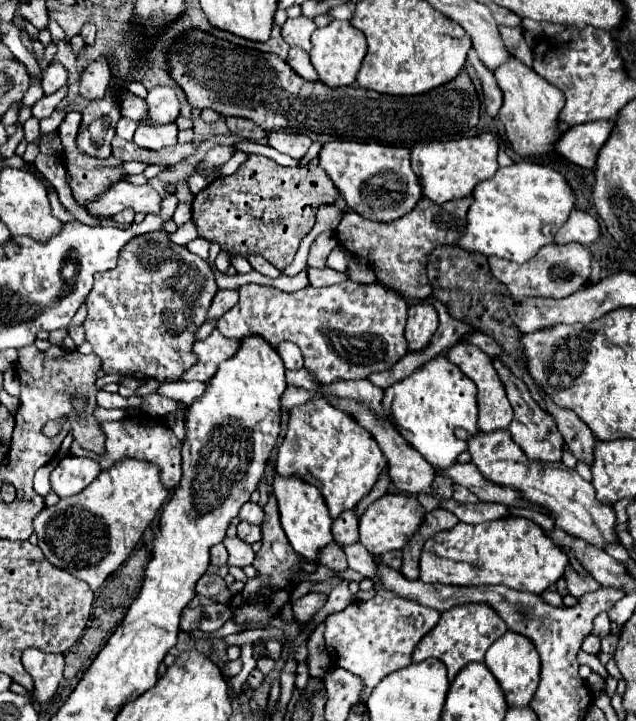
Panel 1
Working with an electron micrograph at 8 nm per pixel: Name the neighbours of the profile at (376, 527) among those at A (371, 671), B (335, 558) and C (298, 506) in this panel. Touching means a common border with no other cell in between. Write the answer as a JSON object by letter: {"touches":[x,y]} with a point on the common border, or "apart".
{"A":{"touches":[367,549]},"B":"apart","C":"apart"}

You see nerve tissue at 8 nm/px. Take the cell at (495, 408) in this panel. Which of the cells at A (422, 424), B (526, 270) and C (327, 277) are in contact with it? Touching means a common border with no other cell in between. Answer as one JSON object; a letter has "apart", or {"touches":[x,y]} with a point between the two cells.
{"A":{"touches":[470,381]},"B":"apart","C":"apart"}

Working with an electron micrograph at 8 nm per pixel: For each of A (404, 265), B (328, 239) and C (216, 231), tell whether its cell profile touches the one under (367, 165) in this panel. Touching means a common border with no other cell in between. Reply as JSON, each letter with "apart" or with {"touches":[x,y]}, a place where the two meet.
{"A":{"touches":[387,221]},"B":"apart","C":{"touches":[329,178]}}

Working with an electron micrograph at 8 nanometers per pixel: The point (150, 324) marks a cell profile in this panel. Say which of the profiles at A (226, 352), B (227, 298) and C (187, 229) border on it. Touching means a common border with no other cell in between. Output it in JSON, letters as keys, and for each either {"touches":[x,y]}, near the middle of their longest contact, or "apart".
{"A":{"touches":[196,359]},"B":{"touches":[210,304]},"C":{"touches":[174,243]}}

